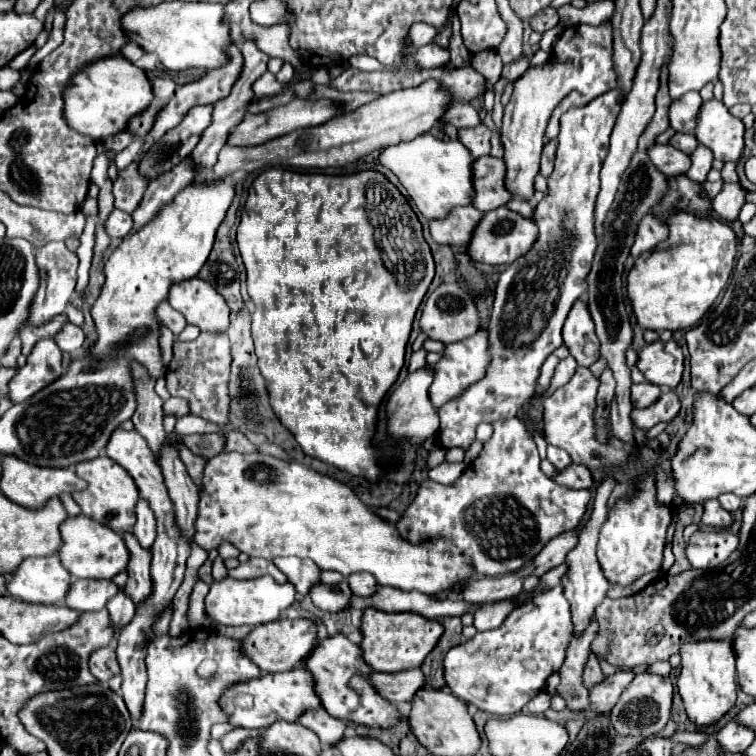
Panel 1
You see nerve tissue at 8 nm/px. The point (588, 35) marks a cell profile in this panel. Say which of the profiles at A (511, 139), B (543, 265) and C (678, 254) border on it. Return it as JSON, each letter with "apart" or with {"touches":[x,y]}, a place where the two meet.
{"A":{"touches":[556,106]},"B":{"touches":[580,107]},"C":"apart"}

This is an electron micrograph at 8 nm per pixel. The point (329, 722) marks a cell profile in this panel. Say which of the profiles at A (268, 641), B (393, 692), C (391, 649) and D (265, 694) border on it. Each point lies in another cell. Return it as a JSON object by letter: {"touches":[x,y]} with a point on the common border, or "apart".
{"A":"apart","B":"apart","C":"apart","D":{"touches":[308,710]}}

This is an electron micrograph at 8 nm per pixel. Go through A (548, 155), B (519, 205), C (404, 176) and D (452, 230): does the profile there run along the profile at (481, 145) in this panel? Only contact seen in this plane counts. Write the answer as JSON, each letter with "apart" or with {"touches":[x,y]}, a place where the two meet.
{"A":"apart","B":"apart","C":{"touches":[467,148]},"D":"apart"}

